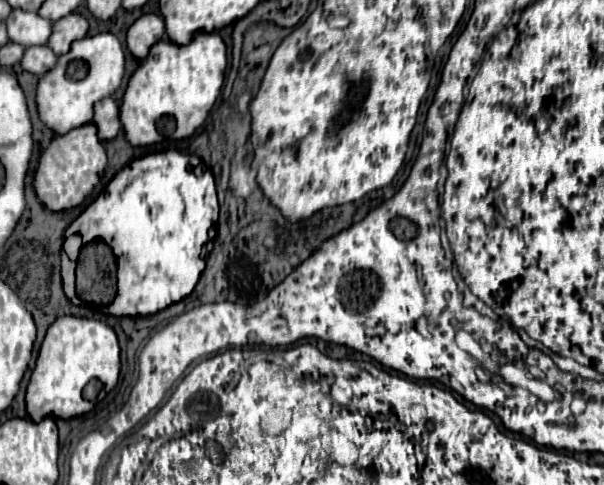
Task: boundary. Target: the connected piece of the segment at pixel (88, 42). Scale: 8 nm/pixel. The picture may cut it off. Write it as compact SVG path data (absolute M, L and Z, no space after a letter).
M98 33L94 37L74 41L72 49L66 55L60 55L56 65L38 81L36 103L40 121L58 135L90 123L94 117L94 105L100 99L110 97L120 87L122 77L124 51L116 35Z

